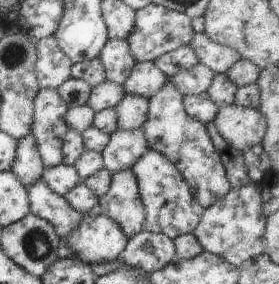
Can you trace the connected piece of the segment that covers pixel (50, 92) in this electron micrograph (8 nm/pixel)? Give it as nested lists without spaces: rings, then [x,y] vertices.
[[[40,88],[34,96],[32,133],[36,138],[36,146],[40,153],[42,162],[45,168],[52,168],[62,164],[62,144],[63,136],[68,132],[69,127],[66,124],[65,116],[67,113],[67,106],[62,102],[62,98],[57,92],[57,89]]]

